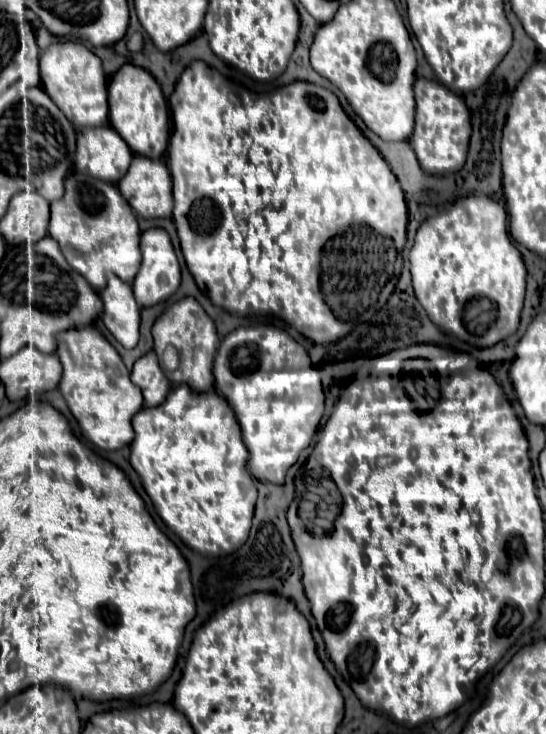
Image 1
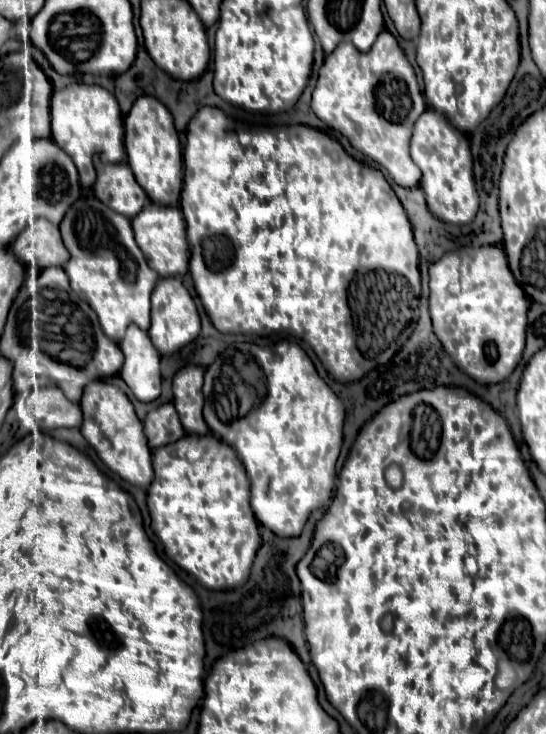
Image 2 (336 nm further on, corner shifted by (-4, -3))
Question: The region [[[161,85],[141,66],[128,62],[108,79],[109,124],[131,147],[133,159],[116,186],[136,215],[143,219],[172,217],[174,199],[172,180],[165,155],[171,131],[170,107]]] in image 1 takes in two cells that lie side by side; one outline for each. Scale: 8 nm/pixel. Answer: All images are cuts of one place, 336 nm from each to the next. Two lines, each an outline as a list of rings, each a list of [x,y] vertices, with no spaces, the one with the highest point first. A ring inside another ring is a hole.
[[[131,62],[112,73],[107,85],[108,123],[125,139],[132,153],[154,160],[165,160],[171,131],[170,107],[161,90],[161,85],[148,70]]]
[[[132,153],[133,159],[126,172],[116,186],[121,192],[121,196],[131,206],[136,215],[143,219],[168,219],[172,217],[174,199],[172,191],[172,180],[166,161],[162,159],[154,160],[141,154]]]

